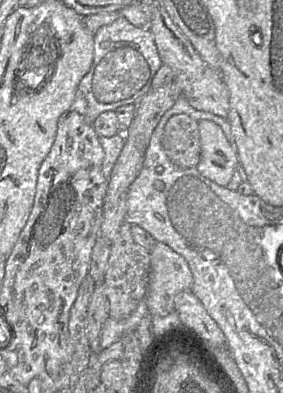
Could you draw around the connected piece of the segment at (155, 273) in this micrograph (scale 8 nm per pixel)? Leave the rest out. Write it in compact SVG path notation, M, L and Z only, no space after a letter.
M156 242L149 253L149 282L145 297L147 312L150 316L164 317L175 311L175 296L179 292L191 290L193 278L185 259L167 245Z

